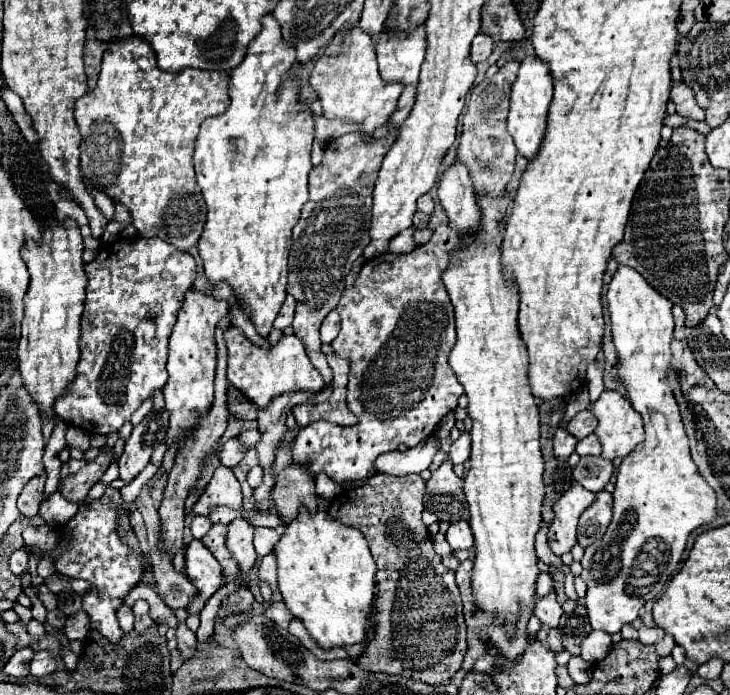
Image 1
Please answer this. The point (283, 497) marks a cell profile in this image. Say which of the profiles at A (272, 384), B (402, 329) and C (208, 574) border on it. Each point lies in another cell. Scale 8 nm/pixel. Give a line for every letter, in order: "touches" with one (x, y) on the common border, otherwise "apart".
A: apart
B: touches (303, 469)
C: apart

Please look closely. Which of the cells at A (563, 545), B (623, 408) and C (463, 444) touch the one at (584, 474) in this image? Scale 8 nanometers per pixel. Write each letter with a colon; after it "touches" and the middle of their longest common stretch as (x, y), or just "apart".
A: touches (583, 487)
B: touches (605, 457)
C: apart

